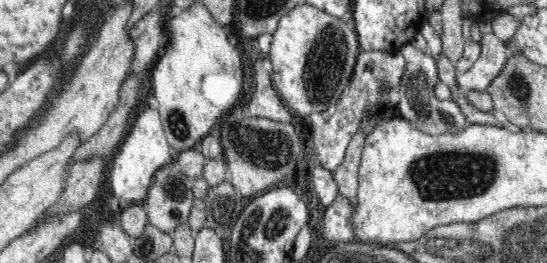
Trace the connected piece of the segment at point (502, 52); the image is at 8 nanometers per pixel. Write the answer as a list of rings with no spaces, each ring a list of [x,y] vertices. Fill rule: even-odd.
[[[481,19],[478,25],[481,31],[481,55],[470,71],[458,73],[456,78],[463,91],[487,91],[490,83],[504,71],[513,54],[511,49],[505,48],[504,42],[493,34],[489,21]]]

